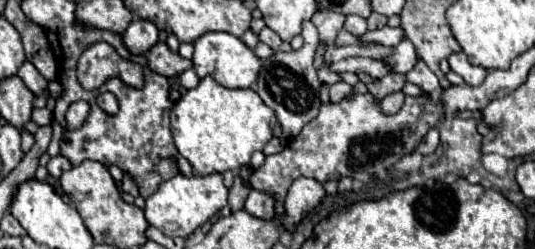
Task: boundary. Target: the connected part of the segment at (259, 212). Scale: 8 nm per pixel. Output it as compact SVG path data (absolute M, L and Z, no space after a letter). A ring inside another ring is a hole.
M252 189L246 203L244 203L244 211L248 211L250 215L254 215L258 219L270 221L274 217L274 201L270 195Z

